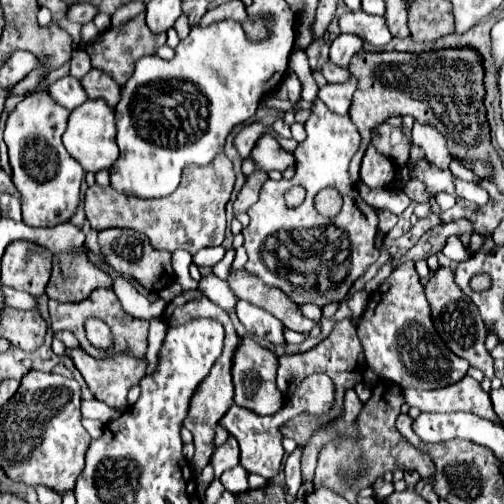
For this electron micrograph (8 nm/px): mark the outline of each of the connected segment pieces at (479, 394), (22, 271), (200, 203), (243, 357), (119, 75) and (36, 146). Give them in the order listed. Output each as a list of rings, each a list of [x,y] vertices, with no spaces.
[[[469,376],[459,380],[457,384],[437,390],[401,388],[401,396],[407,406],[415,406],[421,412],[471,412],[487,420],[499,422],[493,412],[489,394],[483,392],[479,382]]]
[[[15,240],[5,248],[1,284],[43,296],[51,274],[51,252],[39,244]]]
[[[219,154],[209,166],[187,166],[179,188],[165,198],[143,200],[139,196],[121,194],[115,188],[93,184],[85,192],[85,214],[91,228],[133,228],[143,232],[153,248],[175,252],[177,248],[189,250],[191,254],[201,248],[219,246],[225,234],[225,204],[231,196],[235,184],[233,164],[225,154]]]
[[[243,338],[243,344],[233,356],[233,384],[235,384],[235,404],[243,408],[251,408],[257,414],[275,414],[283,408],[283,394],[275,384],[277,374],[277,358],[267,348],[259,346],[251,338]]]
[[[141,12],[137,18],[129,20],[127,24],[123,24],[121,28],[111,28],[105,30],[105,34],[101,36],[101,40],[95,46],[89,46],[87,52],[91,56],[91,64],[93,68],[99,68],[103,72],[107,72],[119,86],[123,82],[129,80],[129,76],[133,74],[135,62],[143,56],[151,56],[157,52],[157,48],[161,48],[167,42],[167,34],[153,34],[147,24],[145,24],[145,14]]]
[[[47,90],[25,96],[9,114],[3,140],[9,148],[13,184],[23,196],[23,222],[27,226],[57,226],[67,222],[79,204],[79,186],[85,170],[65,152],[61,136],[67,128],[67,108],[55,106]]]

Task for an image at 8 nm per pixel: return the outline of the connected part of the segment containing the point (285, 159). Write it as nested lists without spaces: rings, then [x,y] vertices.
[[[263,134],[251,152],[251,158],[243,160],[243,174],[249,176],[255,170],[265,170],[265,172],[279,170],[279,172],[283,172],[291,164],[295,164],[293,154],[285,152],[279,146],[279,142],[275,140],[275,136]]]

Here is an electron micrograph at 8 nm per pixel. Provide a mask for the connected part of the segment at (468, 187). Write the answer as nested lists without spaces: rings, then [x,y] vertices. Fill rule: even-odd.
[[[461,179],[455,181],[455,191],[460,197],[481,206],[485,205],[489,199],[488,193],[479,185]]]

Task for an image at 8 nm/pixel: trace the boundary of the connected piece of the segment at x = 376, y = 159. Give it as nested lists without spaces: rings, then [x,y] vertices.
[[[369,146],[361,164],[361,180],[369,188],[389,188],[395,174],[397,166],[391,162],[391,158],[379,154],[373,146]]]

